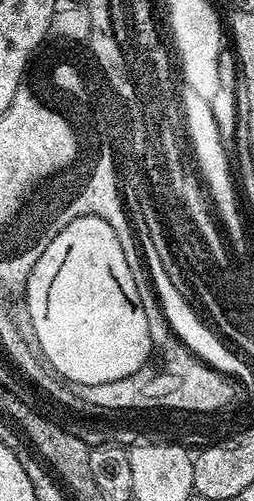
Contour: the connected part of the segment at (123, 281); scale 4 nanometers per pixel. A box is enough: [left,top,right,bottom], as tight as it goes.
[23,217,149,385]

